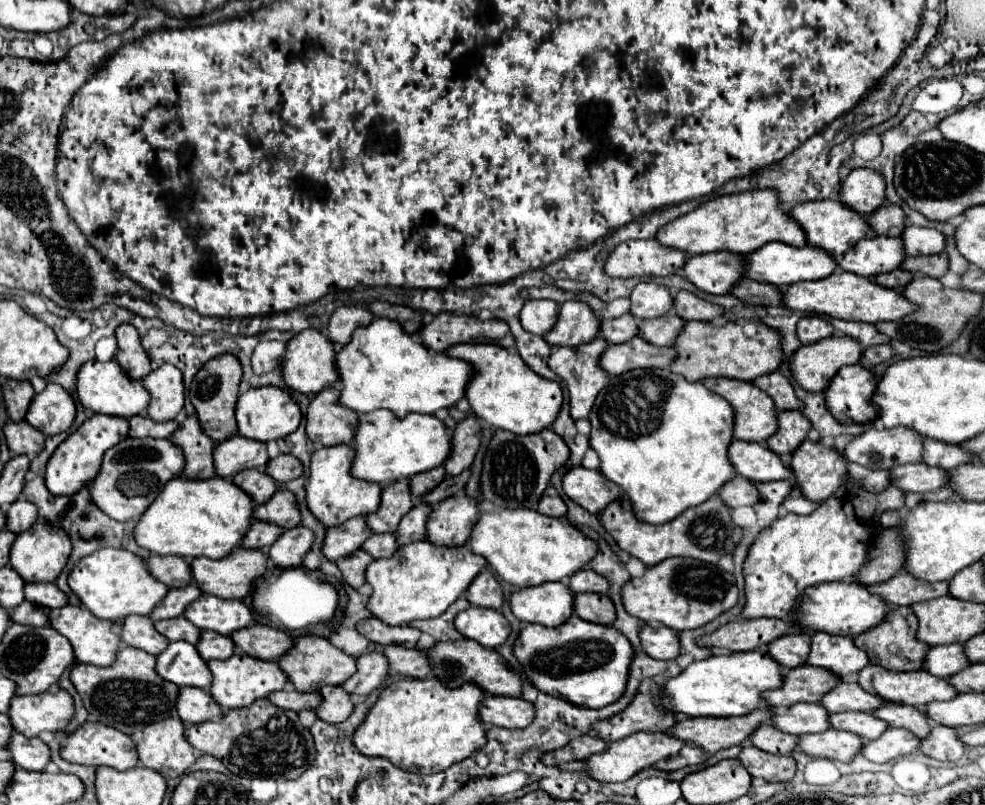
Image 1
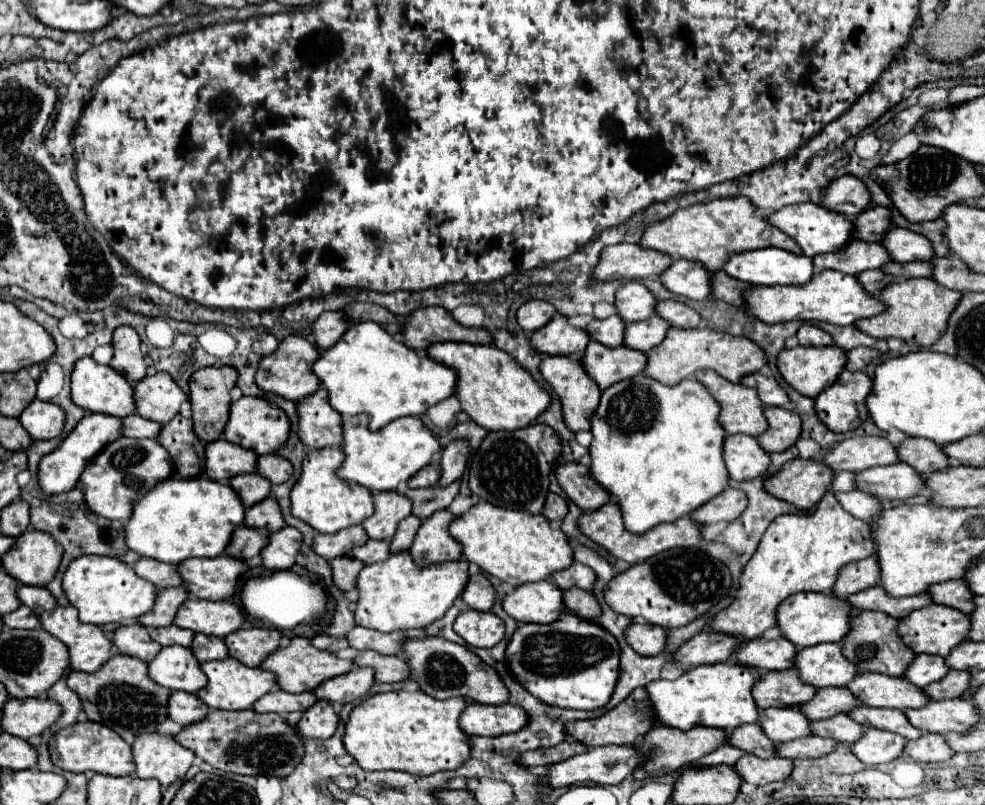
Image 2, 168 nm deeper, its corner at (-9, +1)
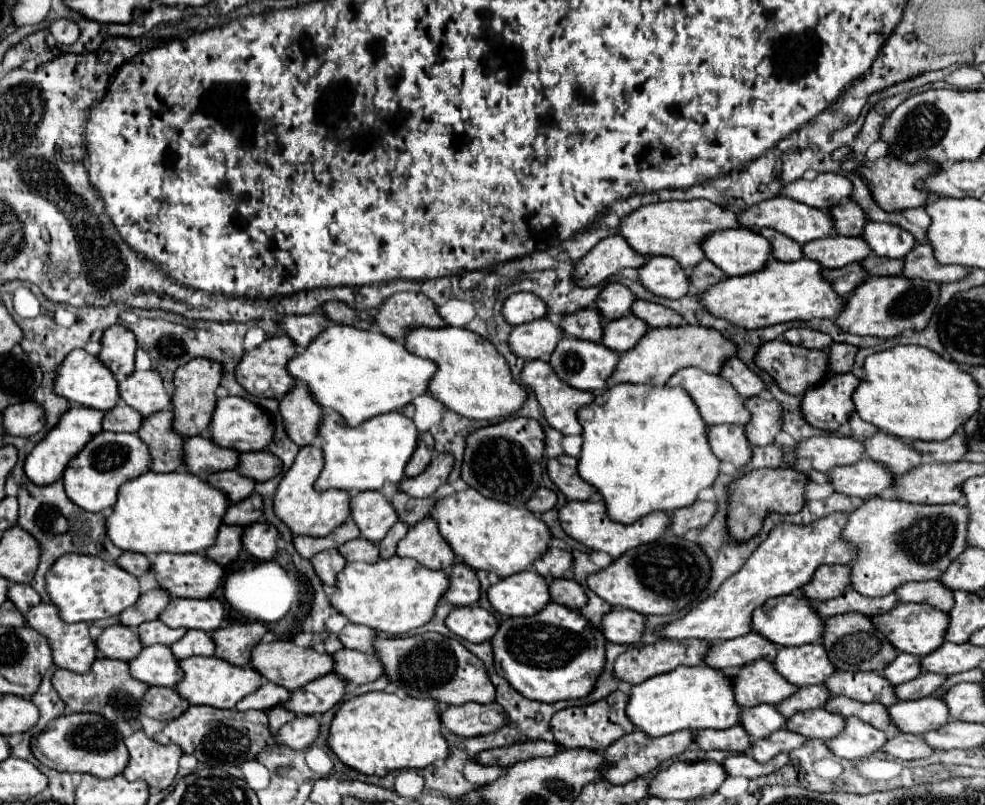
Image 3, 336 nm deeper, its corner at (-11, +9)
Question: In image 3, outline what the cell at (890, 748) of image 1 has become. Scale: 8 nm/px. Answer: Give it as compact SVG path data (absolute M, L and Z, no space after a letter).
M855 717L847 719L843 735L837 735L835 739L827 741L827 745L837 757L851 759L851 761L865 759L871 753L877 753L885 743L887 743L887 735L883 731Z

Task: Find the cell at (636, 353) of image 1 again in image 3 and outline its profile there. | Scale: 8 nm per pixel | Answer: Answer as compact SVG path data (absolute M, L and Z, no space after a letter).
M567 335L565 339L559 341L559 347L553 351L549 361L551 361L555 373L565 383L569 383L571 387L603 393L607 389L607 379L613 375L613 371L615 371L615 367L619 363L619 353L605 347L605 345L601 345L601 343L591 343L591 341L575 339L575 337Z

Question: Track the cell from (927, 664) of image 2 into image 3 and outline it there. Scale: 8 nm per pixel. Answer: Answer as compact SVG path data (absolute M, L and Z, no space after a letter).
M899 653L897 659L885 667L883 675L893 683L901 685L905 681L911 681L921 675L921 659L911 653Z

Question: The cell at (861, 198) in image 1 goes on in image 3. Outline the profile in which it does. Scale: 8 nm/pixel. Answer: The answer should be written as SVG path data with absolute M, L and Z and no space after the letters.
M821 173L813 181L799 179L783 189L783 195L803 201L809 207L829 211L833 205L849 199L853 193L853 183L843 173Z

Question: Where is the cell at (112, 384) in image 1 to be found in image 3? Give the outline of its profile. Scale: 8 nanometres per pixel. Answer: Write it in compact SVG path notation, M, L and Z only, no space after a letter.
M85 349L71 351L71 355L67 355L67 359L61 363L61 367L57 369L55 391L57 391L57 395L65 397L71 403L79 403L83 407L101 409L101 411L109 411L121 399L119 383L117 383L115 375L111 371L107 371L107 367L97 357L89 355Z

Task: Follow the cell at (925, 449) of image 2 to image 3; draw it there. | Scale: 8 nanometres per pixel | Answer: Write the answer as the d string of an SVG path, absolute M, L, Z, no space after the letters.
M875 433L865 439L865 457L887 465L887 469L895 475L903 475L921 465L921 453L911 443L889 433Z

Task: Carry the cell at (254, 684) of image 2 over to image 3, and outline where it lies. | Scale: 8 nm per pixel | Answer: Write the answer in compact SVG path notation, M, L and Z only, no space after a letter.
M191 657L179 661L185 671L183 681L175 691L185 697L191 705L211 705L219 709L233 709L245 695L251 695L263 685L263 677L253 667L235 667L219 657Z

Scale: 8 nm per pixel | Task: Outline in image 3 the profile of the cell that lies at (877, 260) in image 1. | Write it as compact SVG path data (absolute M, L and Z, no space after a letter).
M831 235L831 239L815 239L815 243L803 245L803 257L813 259L817 263L823 263L823 267L829 267L829 269L839 269L839 267L845 267L847 263L855 263L855 261L859 263L859 261L867 259L869 255L871 255L871 247L861 237Z

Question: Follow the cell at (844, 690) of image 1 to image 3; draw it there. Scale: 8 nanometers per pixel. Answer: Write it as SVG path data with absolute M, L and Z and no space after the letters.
M825 685L819 687L801 687L795 695L785 699L777 705L779 713L791 717L799 711L813 711L819 707L825 707L825 703L831 699L831 691Z

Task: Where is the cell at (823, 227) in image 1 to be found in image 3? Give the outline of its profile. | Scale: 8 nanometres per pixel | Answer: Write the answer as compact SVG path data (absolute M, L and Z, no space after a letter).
M775 197L775 199L767 199L763 203L753 205L745 213L739 215L739 223L745 225L751 231L759 231L761 227L777 229L779 233L791 237L793 241L797 241L801 245L805 245L809 241L815 241L815 239L831 237L835 233L835 223L833 223L833 217L831 217L829 211L809 207L809 205L799 203L799 201L791 199L791 197Z

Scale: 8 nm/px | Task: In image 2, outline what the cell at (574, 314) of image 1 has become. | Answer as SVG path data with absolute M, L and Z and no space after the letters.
M559 313L553 319L531 333L533 349L541 355L563 355L569 359L579 359L589 343L589 335L583 329L575 329Z

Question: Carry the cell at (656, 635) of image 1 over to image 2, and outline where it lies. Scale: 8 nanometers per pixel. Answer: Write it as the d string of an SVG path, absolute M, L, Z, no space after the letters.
M631 623L625 631L625 641L639 655L659 655L665 649L665 629L649 623Z

